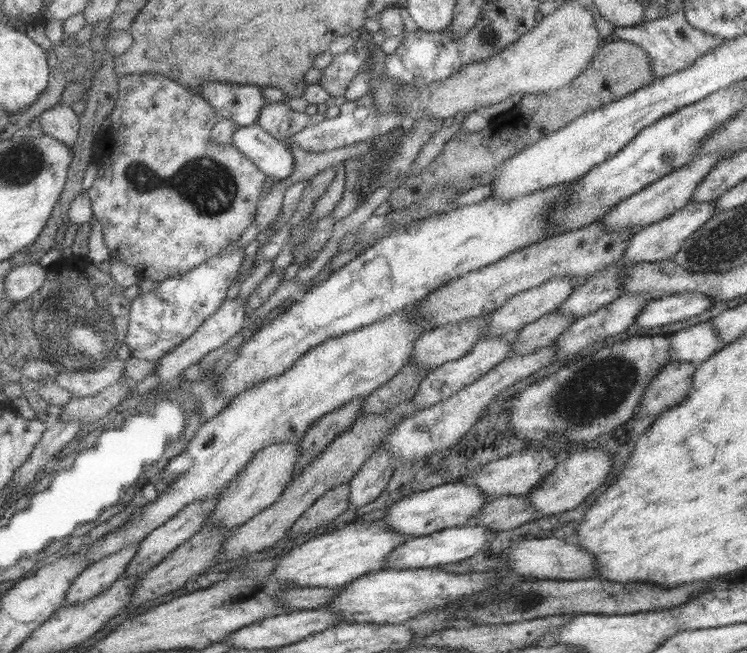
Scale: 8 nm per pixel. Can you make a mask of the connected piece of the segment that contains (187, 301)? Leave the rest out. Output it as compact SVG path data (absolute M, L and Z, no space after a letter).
M232 245L197 270L161 281L156 290L143 292L132 304L131 330L126 342L132 356L156 362L194 337L228 300L230 286L246 262L244 252L245 248L238 250Z

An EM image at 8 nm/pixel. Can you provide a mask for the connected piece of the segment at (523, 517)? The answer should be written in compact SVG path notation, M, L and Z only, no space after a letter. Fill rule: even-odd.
M501 496L488 500L480 514L470 523L493 531L512 530L526 522L540 519L538 509L524 496Z

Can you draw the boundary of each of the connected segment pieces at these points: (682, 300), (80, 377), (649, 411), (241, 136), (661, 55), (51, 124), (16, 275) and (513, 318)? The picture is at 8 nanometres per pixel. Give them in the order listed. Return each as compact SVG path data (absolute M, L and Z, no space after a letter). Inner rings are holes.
M681 292L672 296L650 299L635 318L638 328L658 328L672 322L688 320L705 312L716 300L701 292Z
M116 359L109 367L99 371L70 371L62 369L57 380L64 387L78 397L100 394L109 386L118 384L124 376L124 361Z
M670 360L646 387L634 418L660 415L687 397L693 387L695 363Z
M258 123L241 126L234 134L233 144L248 158L252 158L262 170L281 178L281 181L295 171L295 152L285 141L276 138Z
M680 10L666 17L661 16L656 20L634 26L615 26L613 32L622 41L637 44L650 56L649 64L651 64L651 72L653 72L654 80L670 76L675 72L680 72L688 68L697 61L697 58L708 54L725 41L722 37L702 32L702 30L690 26L685 14L682 14Z
M61 101L58 105L47 110L40 118L40 124L47 134L75 147L81 138L81 116L72 108L72 104Z
M39 263L18 266L7 274L7 298L16 303L28 300L46 284L46 280L48 268Z
M566 275L566 277L554 277L536 288L526 290L511 296L500 309L490 313L488 317L488 326L485 330L484 337L490 336L502 336L503 334L509 334L512 332L515 334L520 331L523 326L530 324L546 314L550 314L557 310L557 308L570 296L570 293L576 288L572 283L572 276Z

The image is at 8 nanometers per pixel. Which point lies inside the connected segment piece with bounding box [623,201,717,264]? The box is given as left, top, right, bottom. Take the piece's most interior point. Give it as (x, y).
(660, 241)

